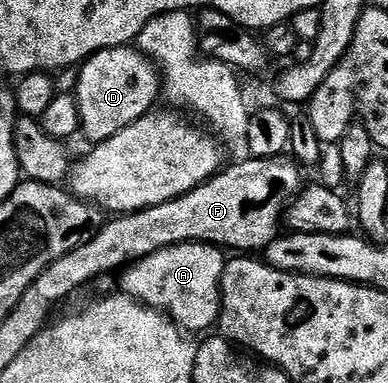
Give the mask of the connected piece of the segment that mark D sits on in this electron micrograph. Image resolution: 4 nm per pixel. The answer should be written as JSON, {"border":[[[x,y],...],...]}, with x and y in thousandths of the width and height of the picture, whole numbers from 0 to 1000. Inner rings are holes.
{"border":[[[309,117],[294,128],[268,128],[245,144],[235,144],[206,172],[209,193],[198,201],[198,232],[193,251],[204,279],[204,311],[209,313],[209,347],[229,366],[229,373],[273,368],[286,352],[307,352],[317,332],[338,332],[361,305],[397,282],[394,274],[420,243],[420,204],[392,149],[363,136],[361,125]]]}

